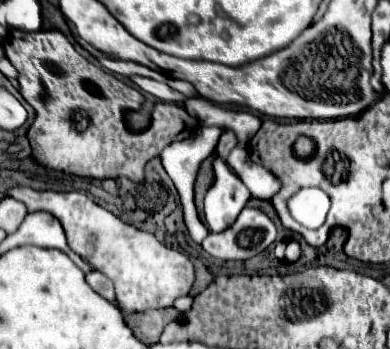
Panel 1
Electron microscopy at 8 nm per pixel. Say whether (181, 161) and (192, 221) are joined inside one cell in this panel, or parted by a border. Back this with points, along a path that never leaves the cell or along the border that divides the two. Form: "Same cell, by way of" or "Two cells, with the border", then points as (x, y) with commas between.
Same cell, by way of (185, 191)

